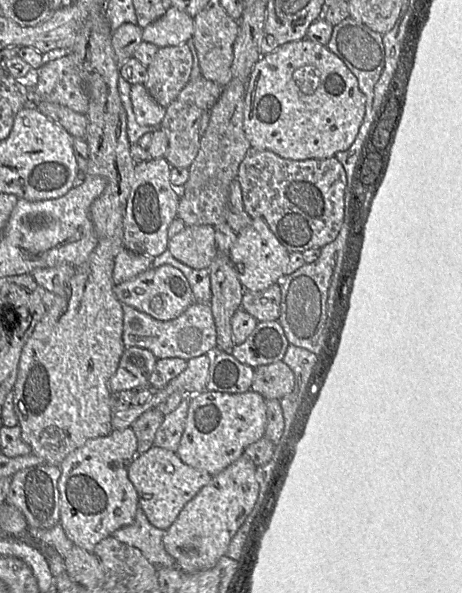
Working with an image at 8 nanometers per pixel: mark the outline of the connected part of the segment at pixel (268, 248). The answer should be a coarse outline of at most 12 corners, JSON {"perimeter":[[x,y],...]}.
{"perimeter":[[262,218],[229,255],[245,290],[284,277],[290,252]]}

